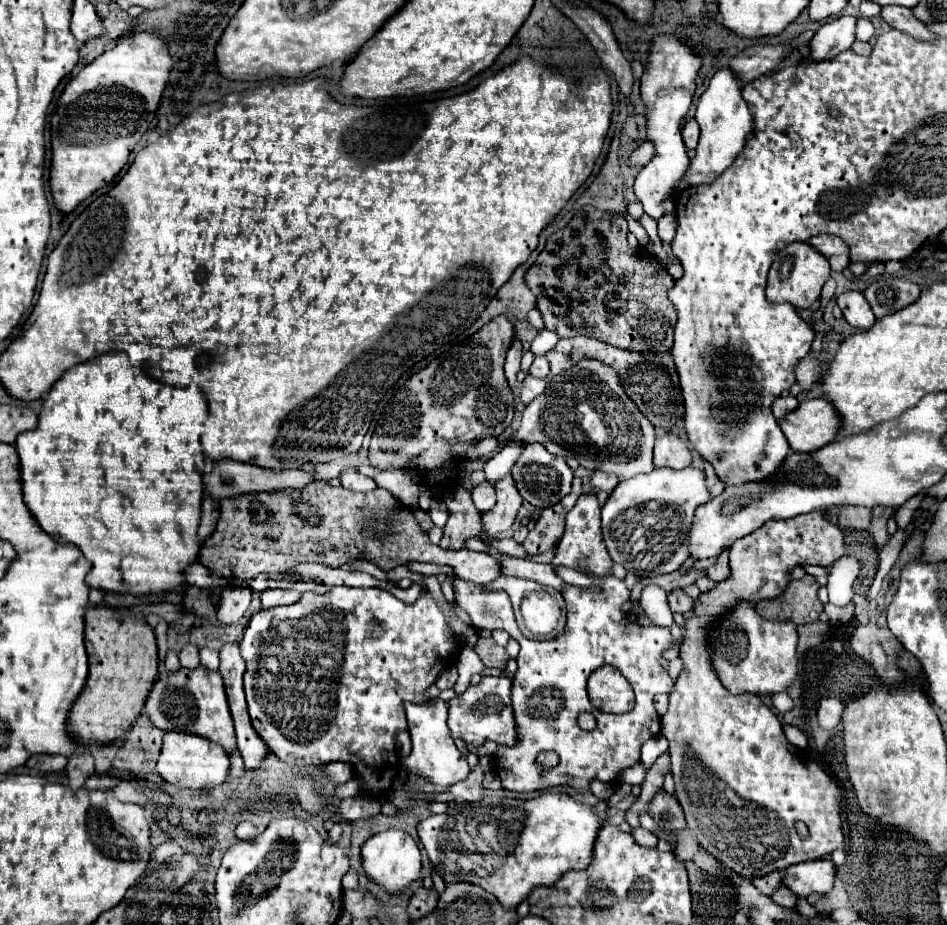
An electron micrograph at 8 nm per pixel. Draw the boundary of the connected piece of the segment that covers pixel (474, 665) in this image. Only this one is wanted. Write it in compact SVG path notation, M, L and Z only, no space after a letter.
M465 647L465 649L461 651L461 657L457 657L457 671L459 671L459 679L457 679L457 683L455 683L457 695L461 695L461 693L469 687L469 681L471 681L471 677L473 677L475 673L483 675L485 669L487 669L487 667L479 661L477 653L475 653L473 649Z

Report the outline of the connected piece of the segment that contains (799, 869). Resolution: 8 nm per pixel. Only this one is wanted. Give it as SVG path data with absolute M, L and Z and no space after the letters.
M817 859L809 863L797 863L785 871L783 883L795 895L811 895L811 893L829 893L833 889L835 879L835 863L831 859Z

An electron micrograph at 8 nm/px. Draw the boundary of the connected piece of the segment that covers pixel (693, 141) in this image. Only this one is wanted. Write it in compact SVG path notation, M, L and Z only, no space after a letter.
M689 119L681 131L683 135L683 141L687 145L687 149L695 149L697 147L697 141L699 141L699 125L695 119Z

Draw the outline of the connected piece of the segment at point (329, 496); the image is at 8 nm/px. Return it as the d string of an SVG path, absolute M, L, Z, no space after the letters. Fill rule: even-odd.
M317 481L317 483L309 483L305 491L253 493L253 495L239 495L239 497L223 499L219 511L221 515L217 521L217 529L201 547L199 561L209 571L215 571L223 575L225 579L229 579L231 587L245 587L245 583L241 581L249 581L257 573L263 573L263 571L269 573L273 579L293 581L291 577L277 577L277 573L295 569L295 565L307 559L313 559L317 563L327 563L331 567L341 567L349 563L351 559L369 559L375 565L379 565L383 571L389 571L407 561L429 561L429 563L439 563L439 565L451 565L457 577L465 577L467 581L475 581L481 585L487 585L501 575L499 563L489 553L477 553L469 549L459 549L459 551L441 549L439 545L431 543L427 533L417 525L411 509L399 503L399 499L395 499L385 489L375 489L373 493L355 493L345 487L331 487L329 483ZM371 515L379 515L379 519L385 519L389 533L367 535L363 529L367 527Z

